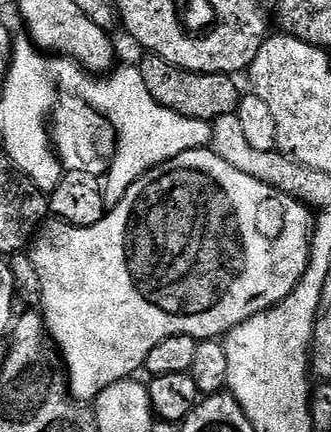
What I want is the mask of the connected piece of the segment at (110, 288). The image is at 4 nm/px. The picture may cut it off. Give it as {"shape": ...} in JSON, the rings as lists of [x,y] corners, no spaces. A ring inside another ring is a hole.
{"shape":[[[196,148],[193,150],[185,151],[182,155],[175,156],[174,159],[169,159],[165,163],[158,164],[157,167],[151,168],[145,174],[139,176],[134,180],[134,183],[131,184],[129,188],[122,194],[120,201],[116,203],[106,214],[101,217],[95,224],[90,226],[71,226],[68,222],[62,222],[60,220],[49,220],[44,223],[38,229],[35,235],[35,245],[32,247],[33,250],[33,270],[37,273],[37,282],[41,285],[41,306],[40,309],[43,311],[43,317],[45,320],[46,326],[49,327],[49,335],[53,337],[54,343],[63,359],[64,369],[67,371],[67,386],[71,391],[72,397],[74,399],[80,400],[82,403],[88,402],[92,403],[96,400],[100,393],[104,389],[108,388],[109,385],[115,384],[117,381],[123,381],[125,379],[132,379],[139,371],[144,367],[147,356],[151,352],[151,348],[155,348],[155,344],[159,344],[163,340],[168,338],[174,338],[182,334],[183,336],[191,336],[198,340],[217,340],[222,336],[229,333],[230,330],[235,329],[239,324],[243,324],[251,316],[255,316],[259,312],[264,310],[270,310],[271,307],[279,304],[284,298],[296,287],[300,282],[300,278],[304,274],[304,270],[308,266],[309,262],[309,247],[310,247],[310,237],[311,237],[311,210],[308,205],[302,202],[298,198],[293,198],[291,194],[285,194],[283,191],[279,191],[274,186],[268,186],[268,184],[260,181],[259,178],[253,178],[250,175],[245,175],[241,171],[237,171],[235,167],[232,167],[231,164],[225,159],[221,159],[219,155],[212,148]],[[230,206],[233,210],[237,210],[236,218],[241,218],[241,234],[245,234],[245,274],[229,274],[229,242],[217,242],[217,226],[221,226],[221,223],[225,223],[225,226],[230,227],[229,221],[230,217]],[[225,274],[229,274],[229,278],[237,278],[237,282],[233,282],[233,286],[229,286],[229,278],[225,278]]]}

